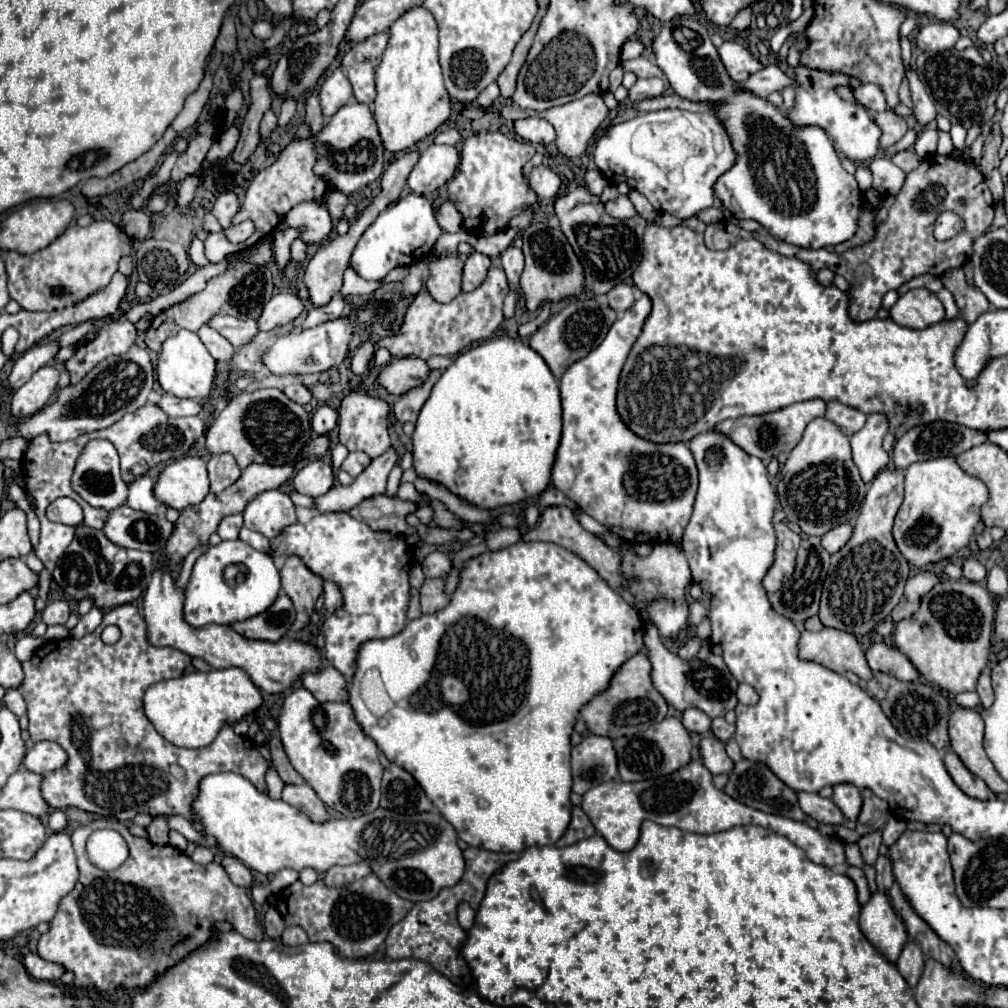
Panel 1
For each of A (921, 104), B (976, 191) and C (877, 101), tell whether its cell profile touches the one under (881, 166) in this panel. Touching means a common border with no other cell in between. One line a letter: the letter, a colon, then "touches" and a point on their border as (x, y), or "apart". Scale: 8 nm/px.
A: apart
B: touches (899, 188)
C: apart

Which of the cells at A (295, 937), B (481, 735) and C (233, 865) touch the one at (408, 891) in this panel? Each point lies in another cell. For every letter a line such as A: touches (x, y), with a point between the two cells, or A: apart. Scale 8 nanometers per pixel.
A: apart
B: touches (447, 821)
C: touches (241, 861)

